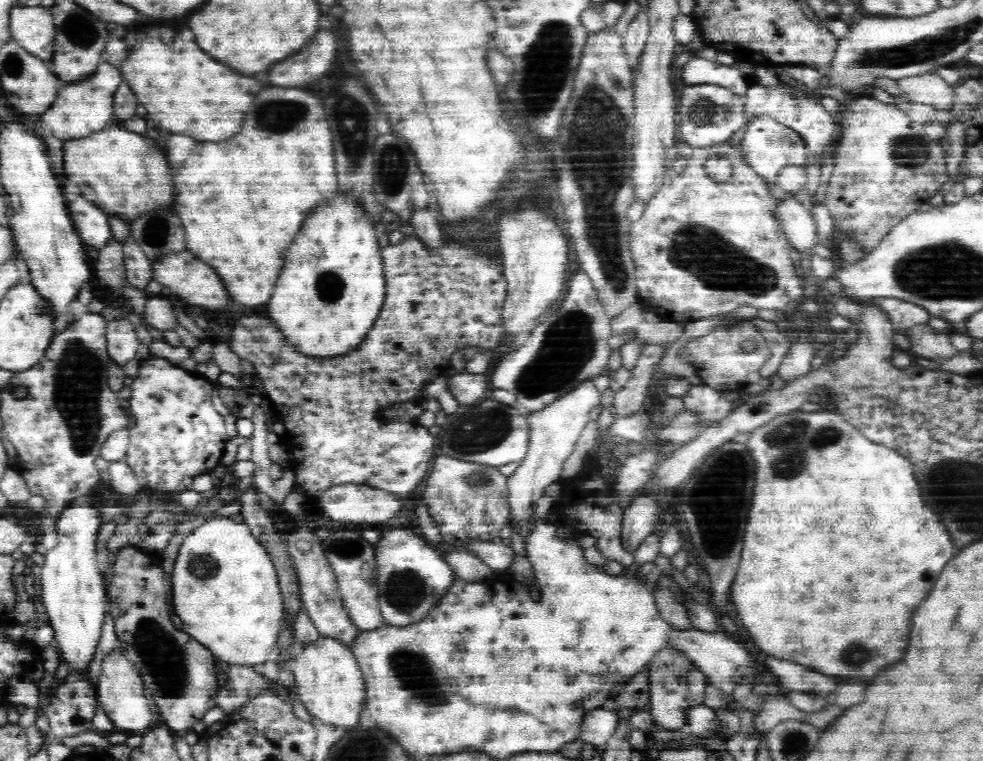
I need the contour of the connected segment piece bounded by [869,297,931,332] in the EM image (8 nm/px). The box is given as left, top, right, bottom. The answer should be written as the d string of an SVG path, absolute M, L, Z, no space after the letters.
M874 297L870 302L876 303L884 314L888 315L896 332L906 331L907 328L923 325L931 318L930 312L921 306L897 298Z

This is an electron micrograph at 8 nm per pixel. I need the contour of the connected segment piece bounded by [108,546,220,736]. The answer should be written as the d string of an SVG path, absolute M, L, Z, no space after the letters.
M136 546L122 547L115 556L114 578L108 585L108 613L113 618L116 636L122 645L124 655L130 660L144 679L146 694L150 698L151 708L159 712L160 723L166 725L177 736L192 730L194 724L216 705L219 686L216 677L216 658L190 634L184 633L174 617L170 615L166 604L164 572L154 566L148 566L146 554Z

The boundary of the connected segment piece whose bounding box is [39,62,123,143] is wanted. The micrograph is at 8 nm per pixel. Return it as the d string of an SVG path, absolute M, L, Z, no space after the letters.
M100 62L96 67L96 76L92 80L84 80L84 84L62 84L62 88L56 96L56 101L48 108L44 115L40 115L40 121L58 137L62 143L67 143L68 138L84 138L92 132L98 132L112 124L114 118L114 96L123 82L121 74L115 66L110 66L106 62Z

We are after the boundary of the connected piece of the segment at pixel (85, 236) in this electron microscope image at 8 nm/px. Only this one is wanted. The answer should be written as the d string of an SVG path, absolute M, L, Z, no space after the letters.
M78 196L74 202L70 202L69 213L74 229L86 244L99 250L112 239L108 215L86 198Z

